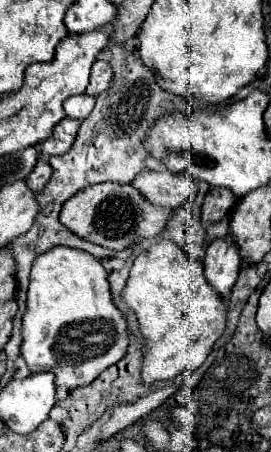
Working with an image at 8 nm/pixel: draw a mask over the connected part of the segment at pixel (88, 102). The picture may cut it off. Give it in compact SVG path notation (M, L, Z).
M87 94L73 96L73 98L65 100L65 104L63 104L65 114L67 114L69 118L75 118L75 120L83 120L83 118L87 118L87 116L91 114L93 106L95 106L95 98L87 96Z

